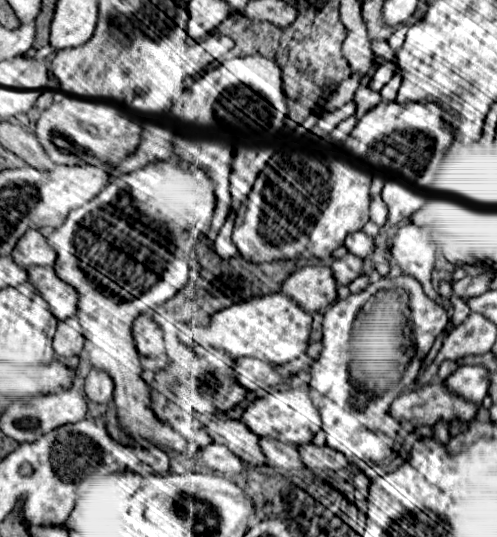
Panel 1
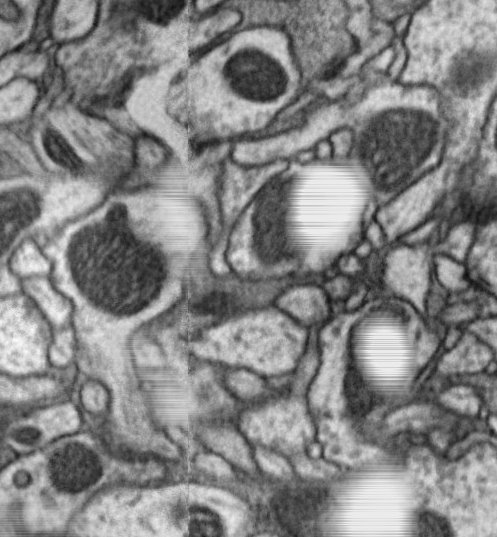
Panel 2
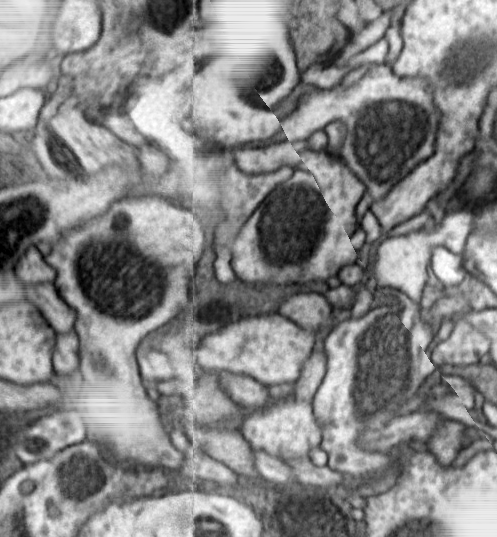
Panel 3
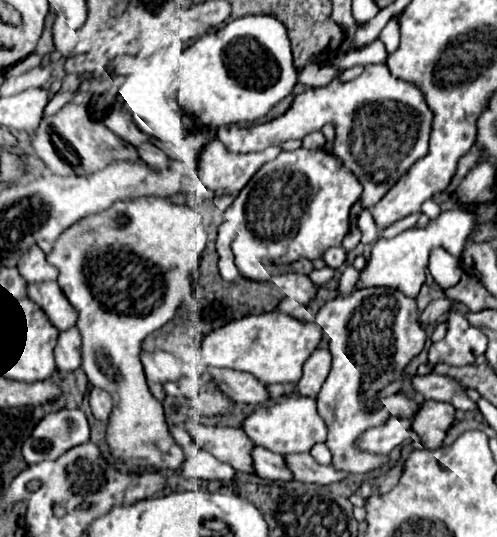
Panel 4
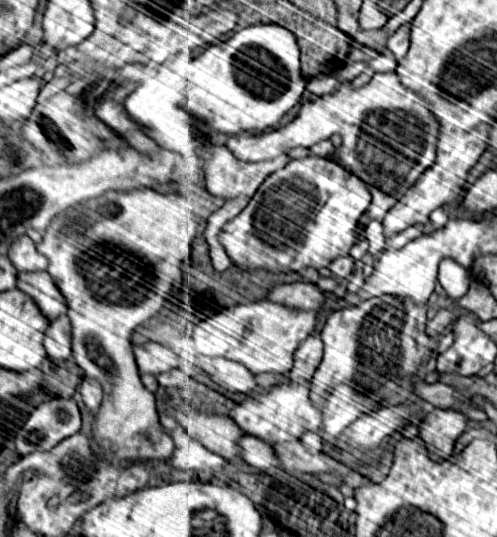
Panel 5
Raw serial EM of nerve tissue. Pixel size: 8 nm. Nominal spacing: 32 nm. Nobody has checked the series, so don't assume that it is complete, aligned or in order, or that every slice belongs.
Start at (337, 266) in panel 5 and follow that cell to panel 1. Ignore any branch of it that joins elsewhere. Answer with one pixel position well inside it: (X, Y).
(358, 243)

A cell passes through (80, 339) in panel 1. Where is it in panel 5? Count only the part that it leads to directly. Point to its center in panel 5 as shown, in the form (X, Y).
(57, 339)

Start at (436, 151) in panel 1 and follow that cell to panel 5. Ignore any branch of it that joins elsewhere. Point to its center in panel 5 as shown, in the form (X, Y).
(389, 135)

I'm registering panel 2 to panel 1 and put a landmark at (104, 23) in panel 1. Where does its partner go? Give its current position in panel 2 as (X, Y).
(107, 11)

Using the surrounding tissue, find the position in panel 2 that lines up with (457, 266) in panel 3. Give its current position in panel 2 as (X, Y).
(462, 275)

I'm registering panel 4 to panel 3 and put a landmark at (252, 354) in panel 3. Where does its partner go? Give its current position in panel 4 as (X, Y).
(256, 354)

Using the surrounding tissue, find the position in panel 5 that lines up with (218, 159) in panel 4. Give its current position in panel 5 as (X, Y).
(227, 168)

